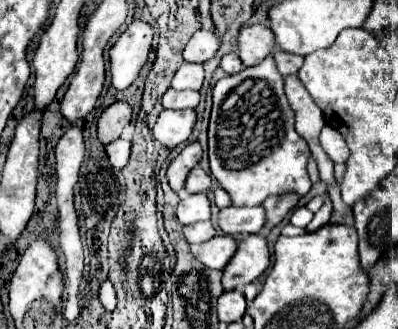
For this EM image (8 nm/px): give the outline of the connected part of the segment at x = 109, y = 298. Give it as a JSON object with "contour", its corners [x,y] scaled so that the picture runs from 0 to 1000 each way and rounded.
{"contour":[[[276,854],[251,860],[251,872],[246,872],[246,915],[256,921],[256,933],[261,933],[271,951],[281,951],[281,945],[291,939],[296,909],[291,909],[291,884],[286,884],[286,872],[281,872]]]}

